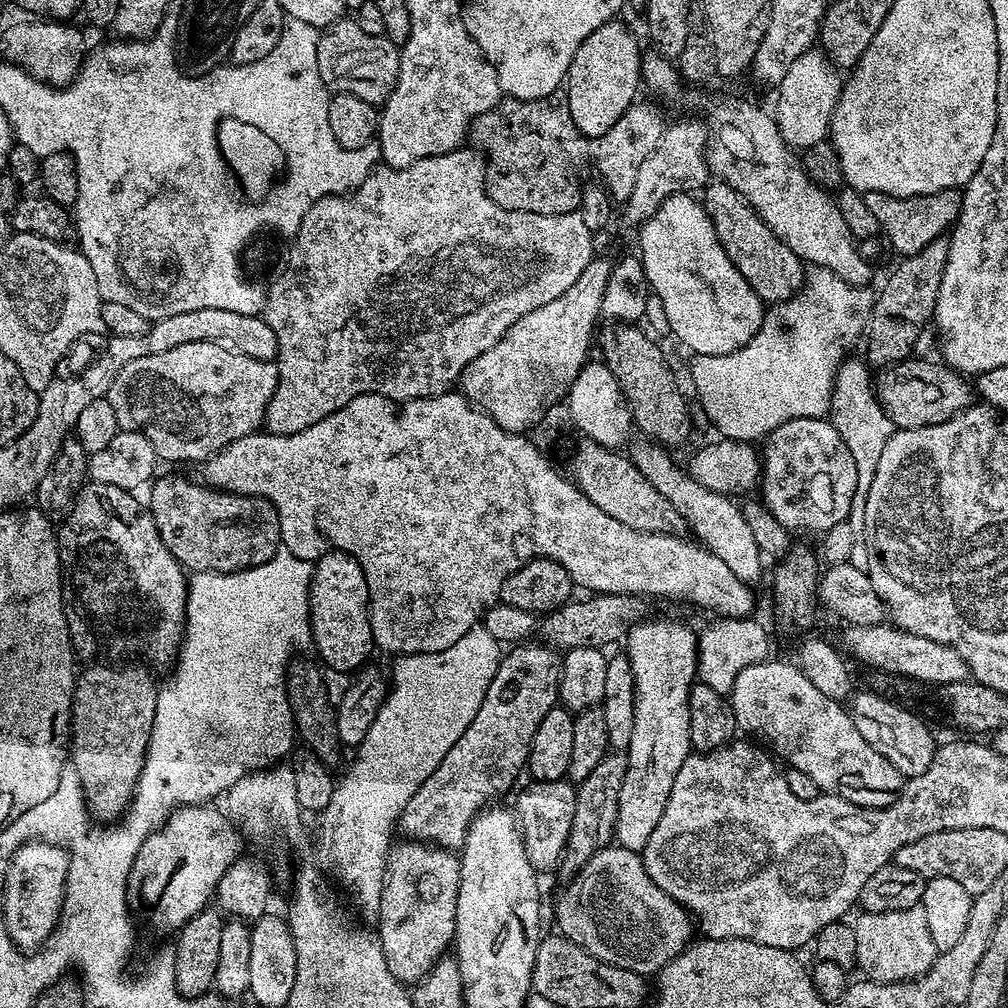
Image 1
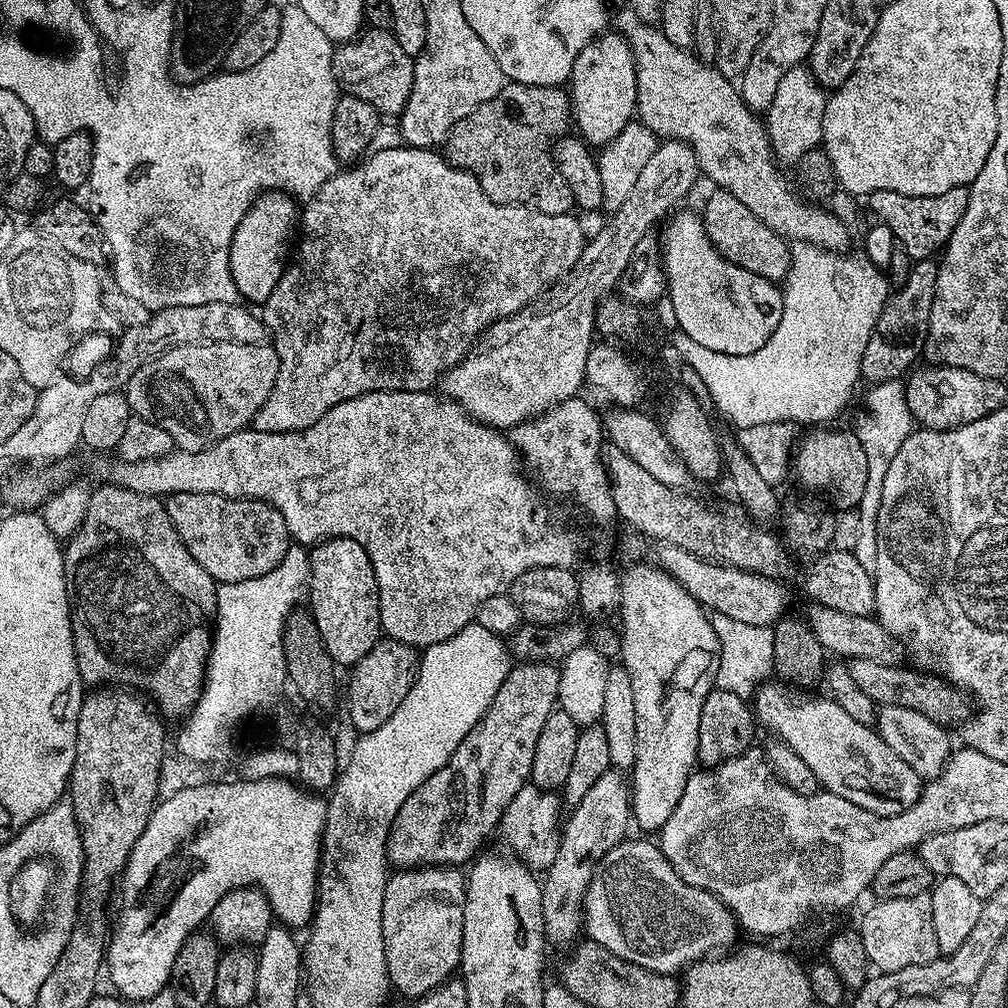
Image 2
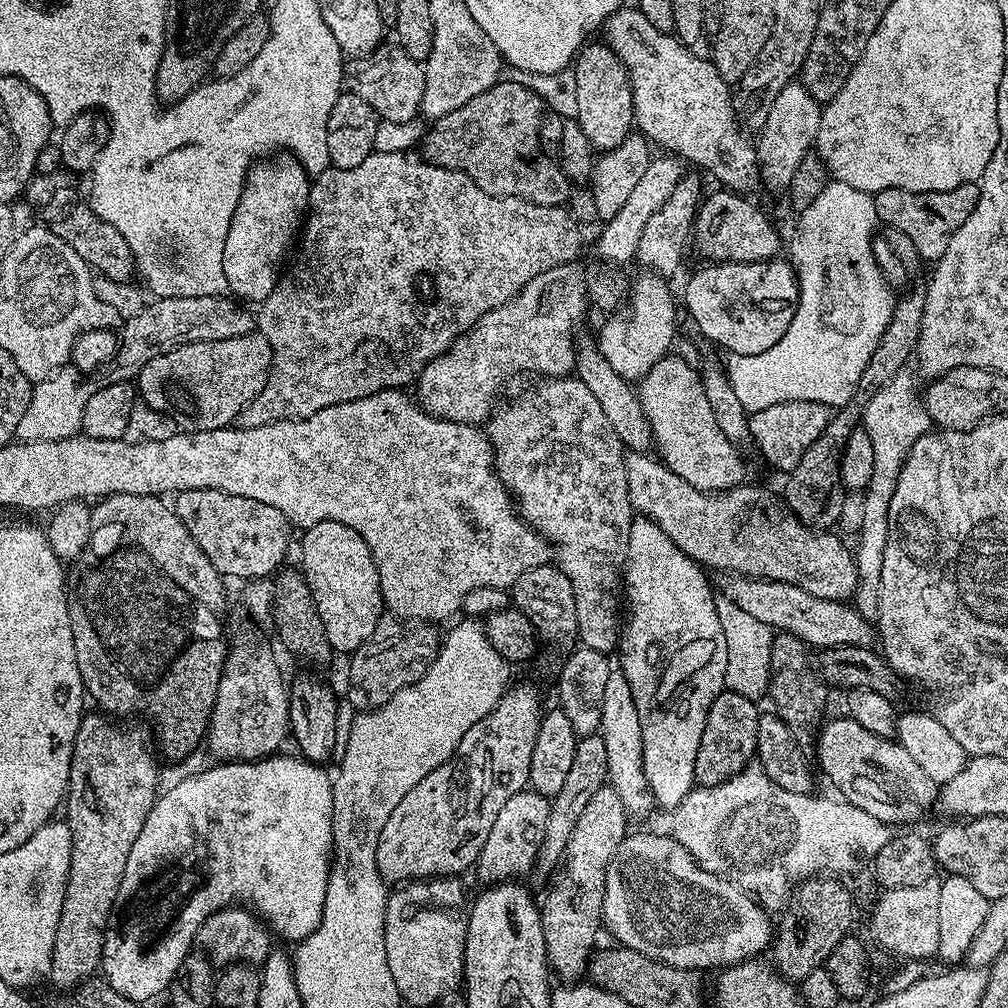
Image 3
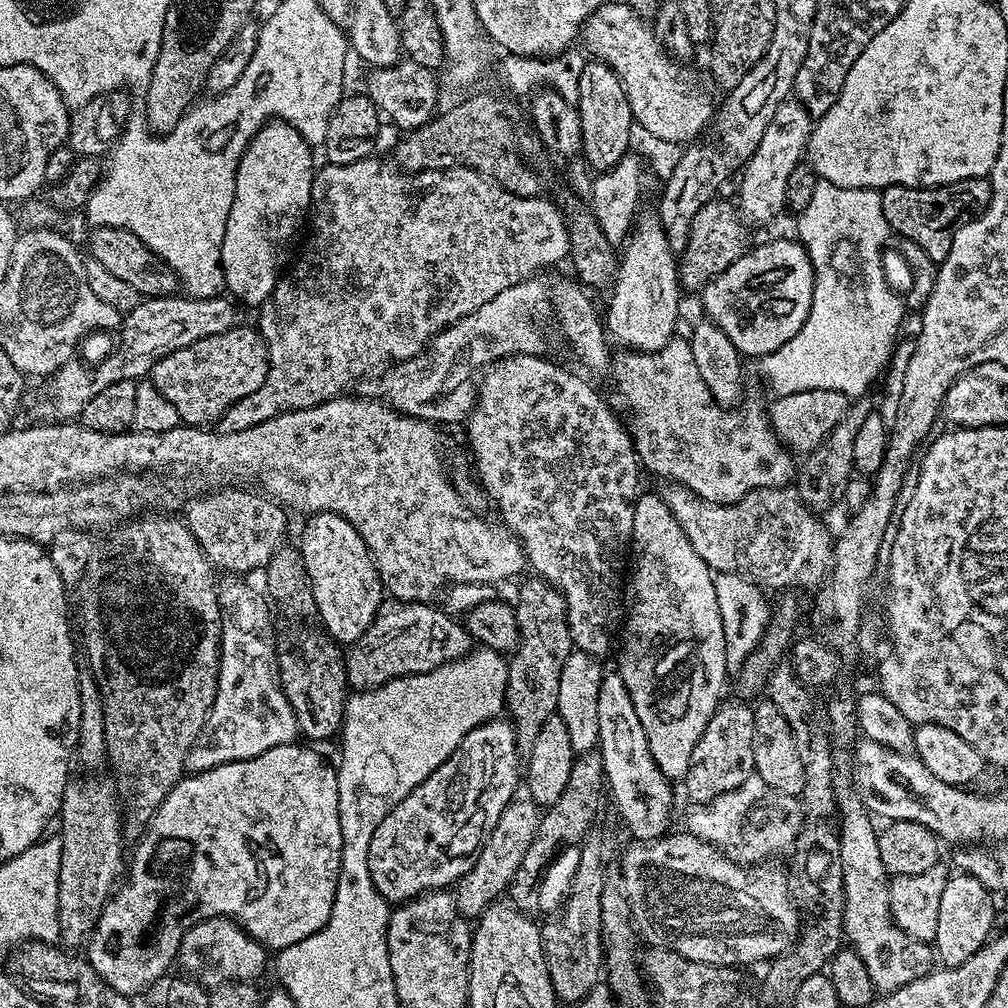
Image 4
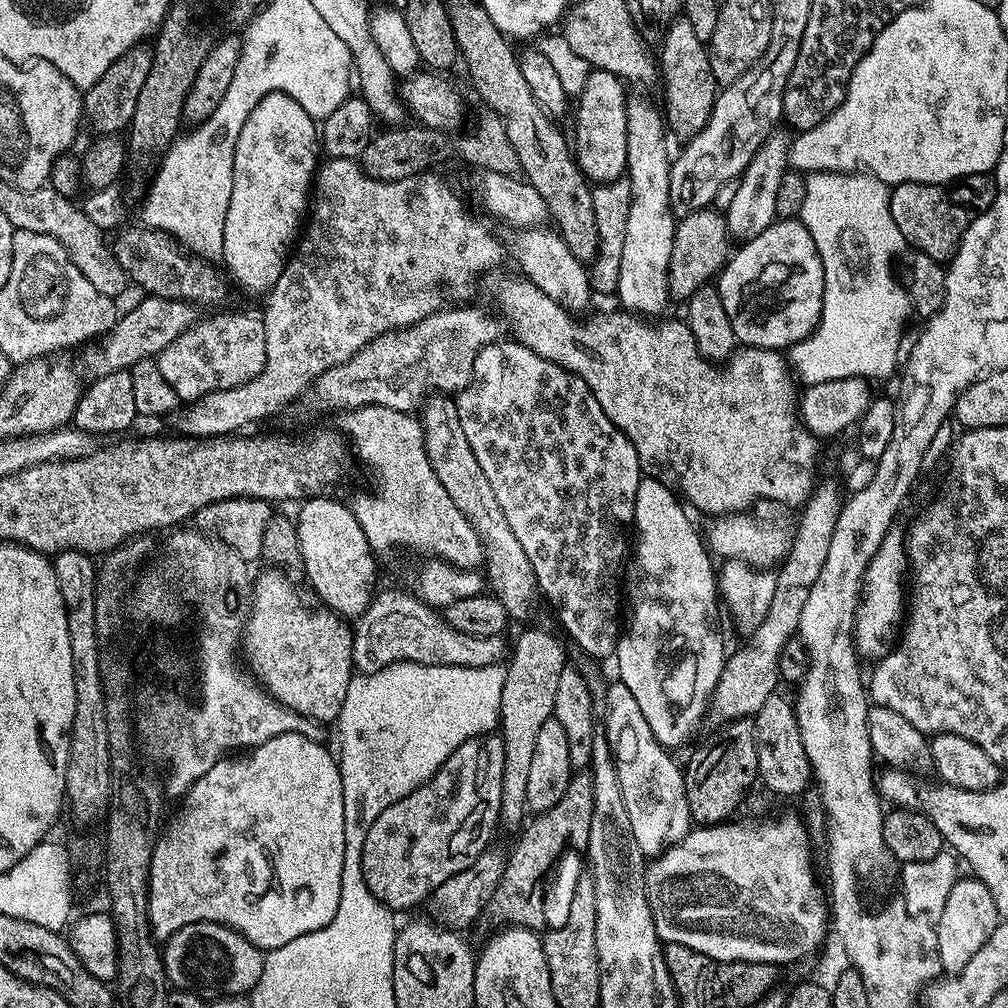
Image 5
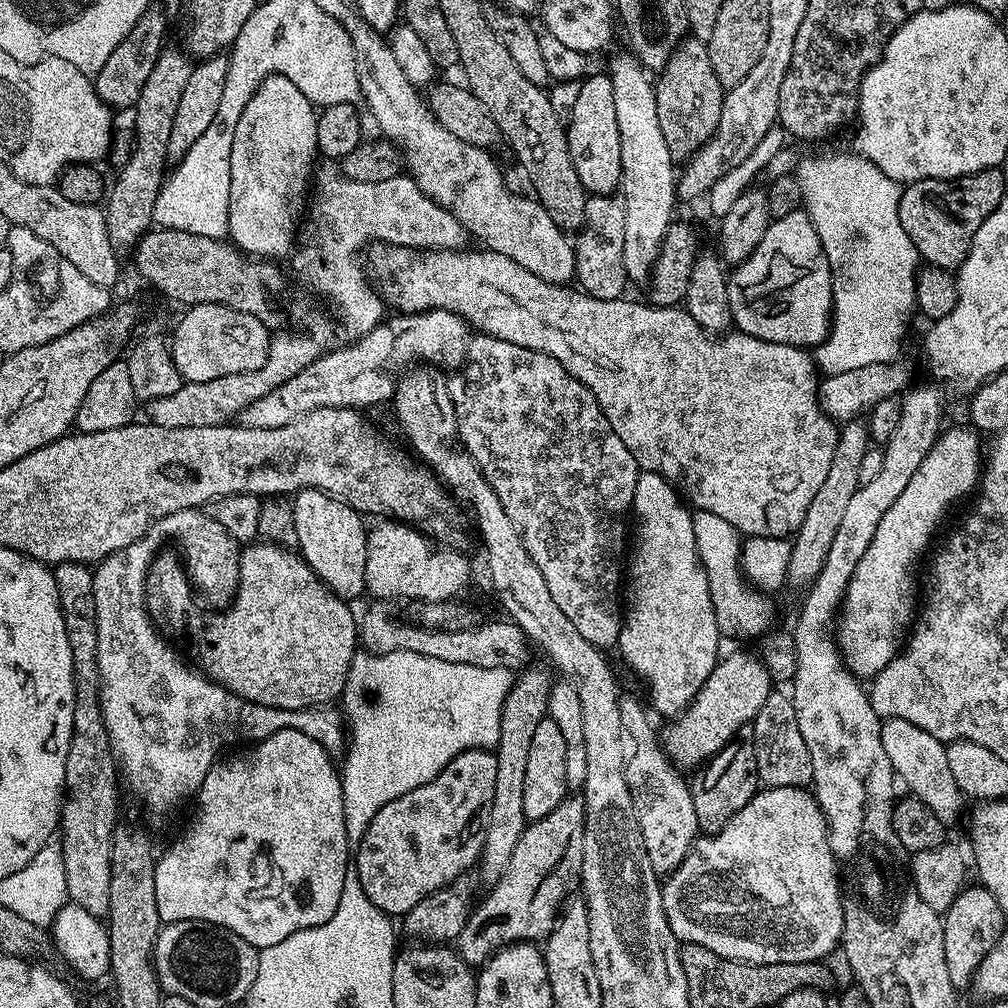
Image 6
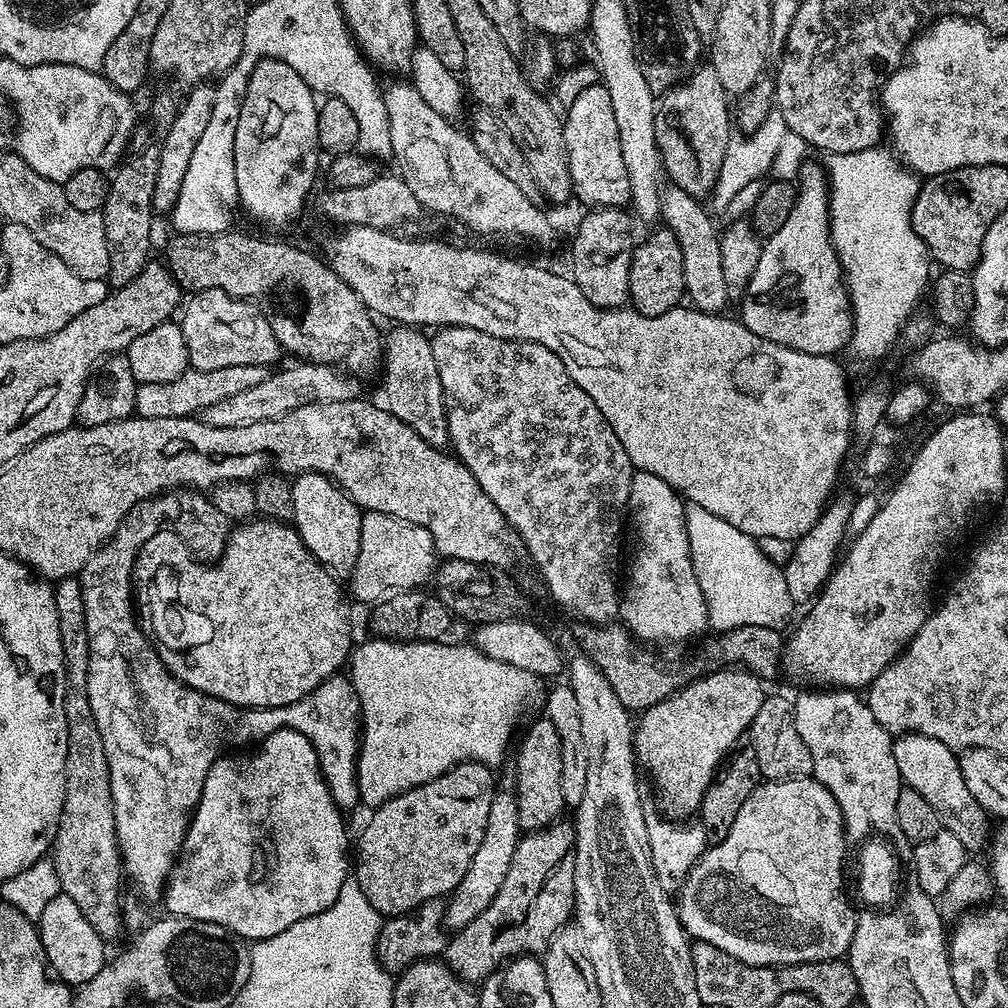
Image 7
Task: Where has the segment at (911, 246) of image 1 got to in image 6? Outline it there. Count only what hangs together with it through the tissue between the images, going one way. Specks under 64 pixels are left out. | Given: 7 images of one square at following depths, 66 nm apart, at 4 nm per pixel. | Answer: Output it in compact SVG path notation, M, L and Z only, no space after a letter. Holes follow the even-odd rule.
M987 168L959 180L915 180L901 191L898 218L902 218L902 230L914 242L921 261L929 265L949 270L959 269L960 264L968 256L968 248L972 245L974 234L990 214L1002 202L1002 194L1006 191L1003 171L1000 168Z

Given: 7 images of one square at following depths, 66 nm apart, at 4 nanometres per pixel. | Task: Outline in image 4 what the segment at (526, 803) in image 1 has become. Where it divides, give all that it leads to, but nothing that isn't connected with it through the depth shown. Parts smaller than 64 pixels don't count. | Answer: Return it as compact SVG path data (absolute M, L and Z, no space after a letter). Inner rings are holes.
M531 798L520 799L513 799L506 810L502 810L494 830L476 855L474 866L455 885L456 905L465 918L480 917L490 905L497 903L507 893L514 874L518 874L518 866L522 866L522 858L526 858L526 850L530 850L530 842L534 842L542 812Z

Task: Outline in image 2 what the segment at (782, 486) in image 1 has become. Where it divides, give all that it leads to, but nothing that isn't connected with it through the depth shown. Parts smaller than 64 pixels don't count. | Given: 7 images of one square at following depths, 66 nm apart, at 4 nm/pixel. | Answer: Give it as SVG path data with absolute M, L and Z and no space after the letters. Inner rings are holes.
M831 428L811 429L797 441L793 456L792 470L795 476L808 488L827 490L840 510L850 510L864 494L868 479L868 461L861 444L853 431L838 432Z

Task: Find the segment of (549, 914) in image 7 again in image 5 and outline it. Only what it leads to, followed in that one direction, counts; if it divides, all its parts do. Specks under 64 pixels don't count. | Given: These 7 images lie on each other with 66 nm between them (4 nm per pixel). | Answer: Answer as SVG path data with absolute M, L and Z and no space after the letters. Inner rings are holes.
M580 770L566 786L566 794L550 810L533 815L523 825L516 846L507 853L504 873L494 898L486 906L482 924L496 930L501 926L519 926L540 930L544 924L544 879L564 852L568 839L580 850L587 849L590 838L590 818L594 814L594 782L591 771Z

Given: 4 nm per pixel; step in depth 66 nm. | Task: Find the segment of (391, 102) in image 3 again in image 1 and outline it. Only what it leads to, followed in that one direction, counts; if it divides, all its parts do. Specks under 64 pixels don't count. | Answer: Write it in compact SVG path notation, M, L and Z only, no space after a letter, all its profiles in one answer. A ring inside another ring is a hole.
M341 18L319 33L317 60L318 72L332 94L354 94L354 98L362 98L362 102L382 106L398 82L400 48L397 41L388 39L387 35L366 34L352 18Z

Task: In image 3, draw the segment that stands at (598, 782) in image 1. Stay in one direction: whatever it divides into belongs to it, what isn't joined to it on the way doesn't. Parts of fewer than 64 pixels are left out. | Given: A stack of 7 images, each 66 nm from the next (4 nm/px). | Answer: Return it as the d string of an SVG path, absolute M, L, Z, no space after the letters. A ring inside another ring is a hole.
M605 786L598 790L598 794L594 794L594 798L590 798L586 810L582 810L574 826L574 834L570 834L562 867L551 881L552 889L540 908L548 966L555 975L557 972L564 979L561 981L576 982L587 973L588 961L592 959L593 951L597 947L596 935L602 932L601 908L606 870L612 861L612 855L629 831L628 823L630 817L622 806L622 798L618 798L612 787Z

